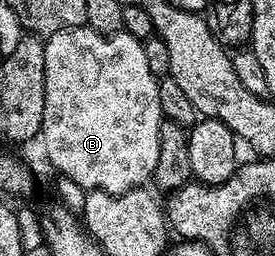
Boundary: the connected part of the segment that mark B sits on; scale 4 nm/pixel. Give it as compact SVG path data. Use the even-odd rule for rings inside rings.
M88 26L68 28L51 34L45 40L45 101L43 102L43 126L39 137L45 143L45 156L58 168L57 172L77 183L84 190L106 192L112 196L123 194L132 188L148 185L153 178L155 162L159 162L159 130L162 122L159 102L159 77L151 74L147 58L143 55L143 43L136 40L130 32L120 31L113 36L104 36Z

